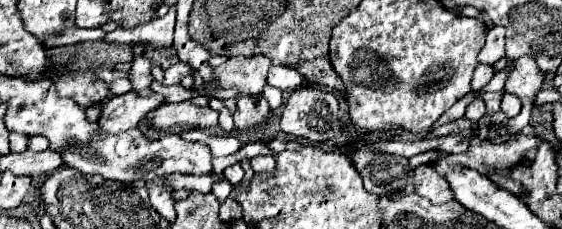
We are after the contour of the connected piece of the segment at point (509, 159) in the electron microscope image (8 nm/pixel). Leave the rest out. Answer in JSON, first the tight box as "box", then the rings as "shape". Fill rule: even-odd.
{"box":[409,135,540,175],"shape":[[[516,135],[514,139],[510,137],[506,143],[490,143],[490,141],[480,141],[478,137],[472,139],[470,147],[466,153],[449,154],[437,150],[430,150],[414,155],[409,159],[410,169],[415,169],[418,165],[446,162],[448,164],[464,165],[472,167],[482,175],[488,175],[488,169],[494,167],[496,171],[500,169],[510,169],[512,165],[520,163],[524,155],[534,149],[540,143],[540,137],[532,135]]]}

